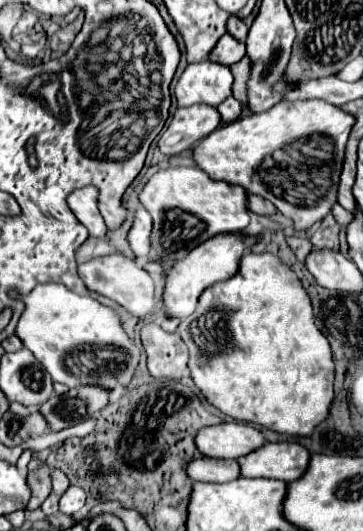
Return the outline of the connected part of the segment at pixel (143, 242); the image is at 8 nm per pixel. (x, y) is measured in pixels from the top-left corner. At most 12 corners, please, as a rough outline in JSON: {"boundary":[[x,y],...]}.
{"boundary":[[139,206],[127,234],[137,258],[149,252],[151,216]]}

